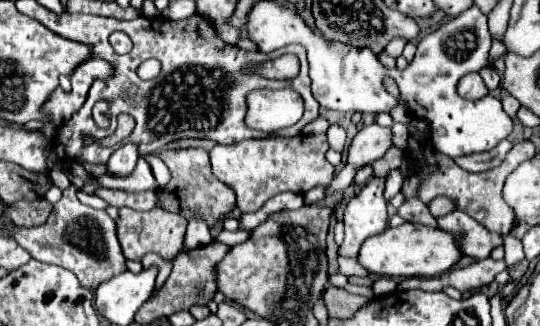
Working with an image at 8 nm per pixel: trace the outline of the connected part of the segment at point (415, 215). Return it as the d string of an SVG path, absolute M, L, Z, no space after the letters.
M410 196L410 198L406 200L406 204L402 204L402 206L398 208L398 214L400 214L406 222L418 222L418 224L424 224L424 226L436 226L434 216L430 214L428 206L418 200L418 196Z

